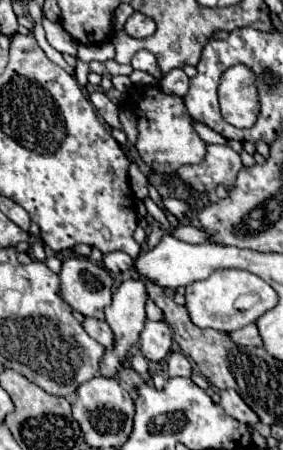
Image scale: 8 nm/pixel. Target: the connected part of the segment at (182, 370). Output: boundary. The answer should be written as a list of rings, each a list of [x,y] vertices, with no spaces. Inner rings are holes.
[[[173,352],[173,354],[169,354],[169,360],[167,360],[167,372],[169,372],[169,376],[189,378],[191,376],[191,362],[187,360],[187,356]]]

